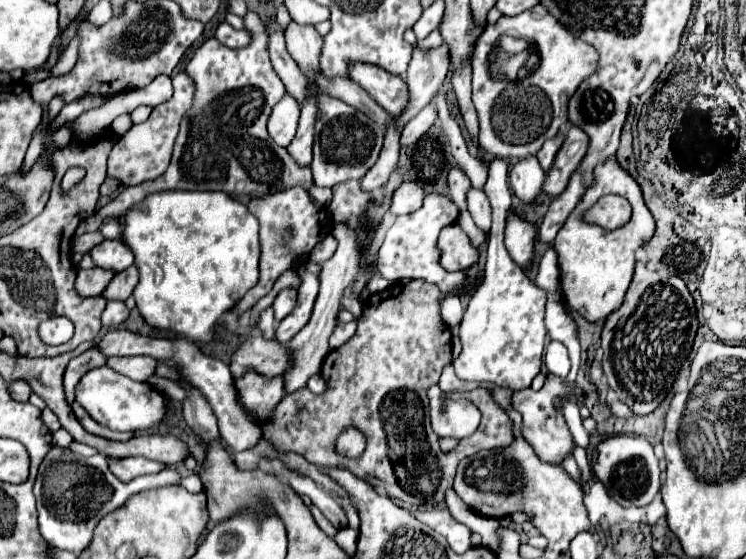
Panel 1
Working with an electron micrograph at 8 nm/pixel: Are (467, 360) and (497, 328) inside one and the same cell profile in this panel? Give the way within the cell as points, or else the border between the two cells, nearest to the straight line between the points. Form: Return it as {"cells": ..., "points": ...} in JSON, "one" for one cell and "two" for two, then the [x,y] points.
{"cells":"one","points":[[482,346]]}

